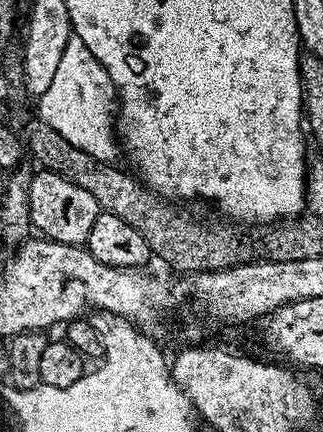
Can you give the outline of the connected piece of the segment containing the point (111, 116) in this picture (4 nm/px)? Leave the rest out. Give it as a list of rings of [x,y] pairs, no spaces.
[[[76,35],[66,41],[66,49],[58,69],[46,93],[38,96],[40,103],[39,118],[43,119],[50,129],[62,133],[74,149],[82,149],[82,153],[90,153],[103,163],[111,163],[116,159],[116,147],[118,151],[118,96],[114,81],[110,81],[110,73],[102,69],[102,65],[86,49],[86,44]]]

